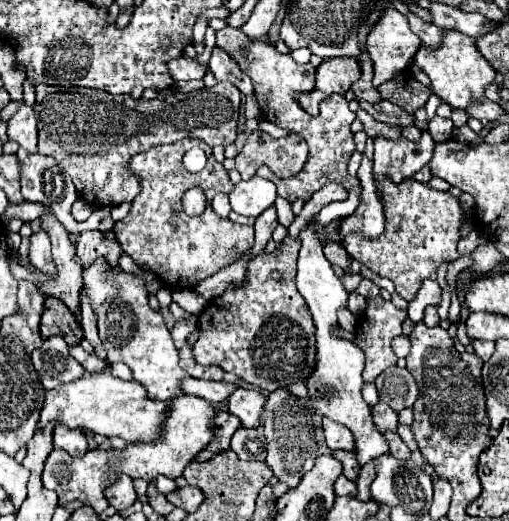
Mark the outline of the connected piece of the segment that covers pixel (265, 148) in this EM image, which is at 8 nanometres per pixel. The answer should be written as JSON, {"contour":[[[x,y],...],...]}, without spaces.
{"contour":[[[257,130],[253,132],[243,150],[237,154],[235,164],[243,180],[253,178],[259,166],[271,168],[279,178],[289,178],[301,172],[307,162],[307,142],[299,134],[289,134],[285,138],[271,138],[269,134]]]}

